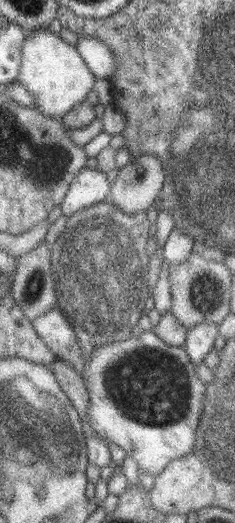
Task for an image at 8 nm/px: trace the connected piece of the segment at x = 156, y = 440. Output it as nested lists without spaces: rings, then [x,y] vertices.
[[[152,330],[94,348],[80,375],[88,393],[87,426],[96,437],[121,448],[136,462],[138,470],[154,478],[171,460],[187,455],[194,447],[206,388],[197,378],[194,367],[181,347],[164,344]]]

